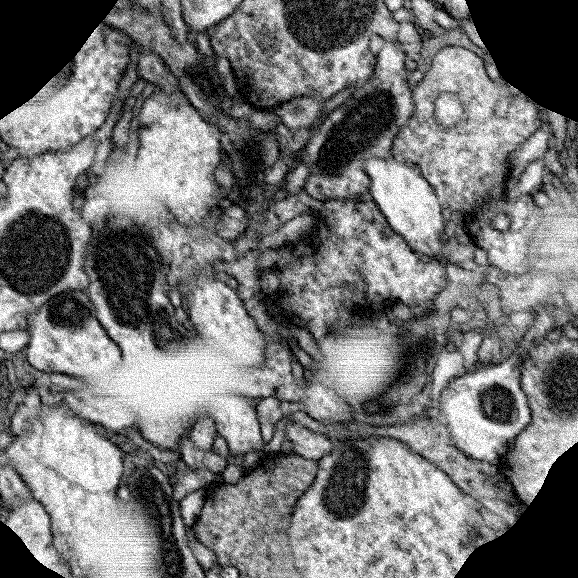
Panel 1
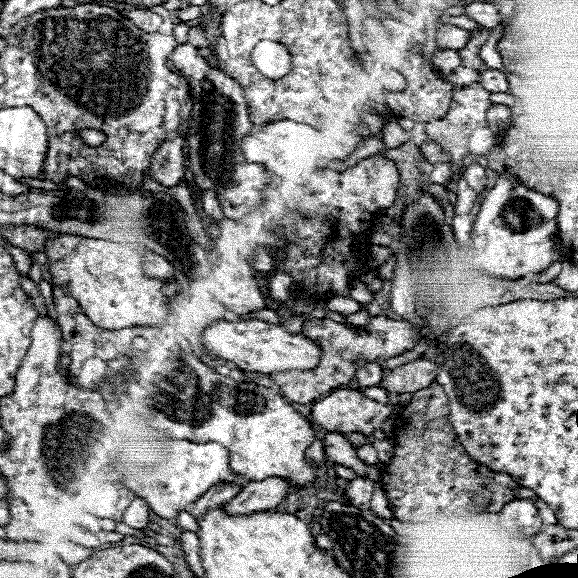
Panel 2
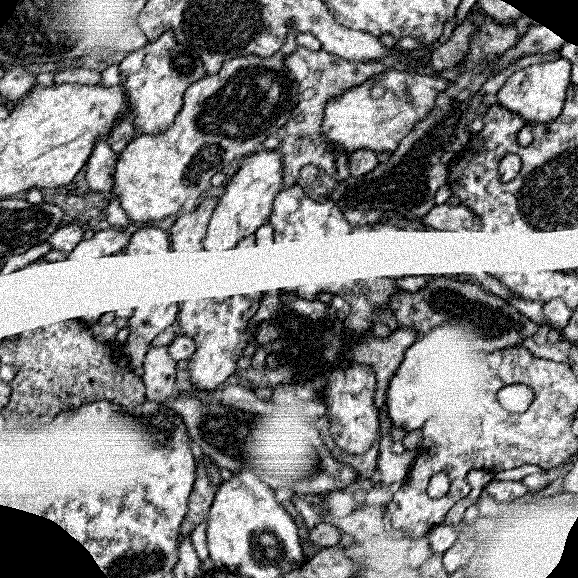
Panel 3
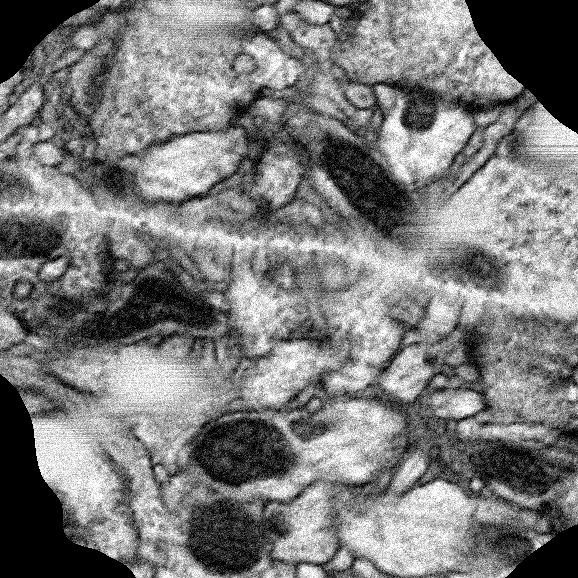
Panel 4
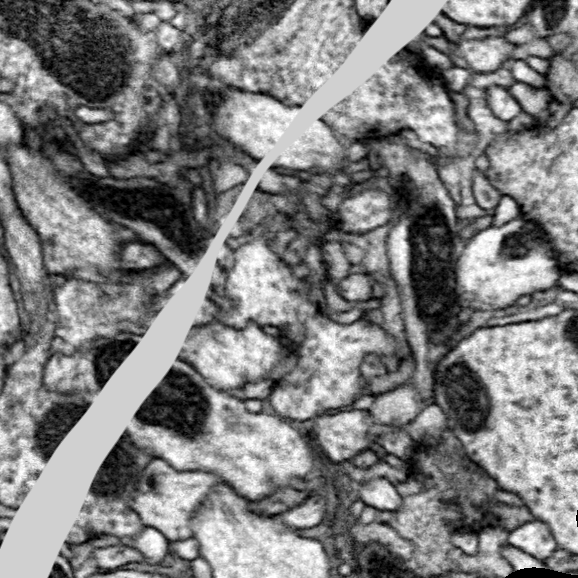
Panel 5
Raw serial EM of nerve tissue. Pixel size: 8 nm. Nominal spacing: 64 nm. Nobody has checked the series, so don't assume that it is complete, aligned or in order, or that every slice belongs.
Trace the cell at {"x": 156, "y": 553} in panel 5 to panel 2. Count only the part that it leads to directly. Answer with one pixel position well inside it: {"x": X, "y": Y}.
{"x": 137, "y": 517}

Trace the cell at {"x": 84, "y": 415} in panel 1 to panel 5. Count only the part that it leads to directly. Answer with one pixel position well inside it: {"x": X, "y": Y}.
{"x": 311, "y": 514}

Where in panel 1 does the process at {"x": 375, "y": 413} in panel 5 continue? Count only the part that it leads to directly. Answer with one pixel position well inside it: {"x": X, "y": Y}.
{"x": 312, "y": 447}

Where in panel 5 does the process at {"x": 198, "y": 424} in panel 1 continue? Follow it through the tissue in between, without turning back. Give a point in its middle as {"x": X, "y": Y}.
{"x": 380, "y": 494}

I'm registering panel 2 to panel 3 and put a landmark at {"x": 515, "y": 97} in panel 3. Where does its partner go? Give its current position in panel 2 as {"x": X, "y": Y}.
{"x": 27, "y": 158}

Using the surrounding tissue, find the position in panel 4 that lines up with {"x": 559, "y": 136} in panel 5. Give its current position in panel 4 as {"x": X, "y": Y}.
{"x": 377, "y": 5}

